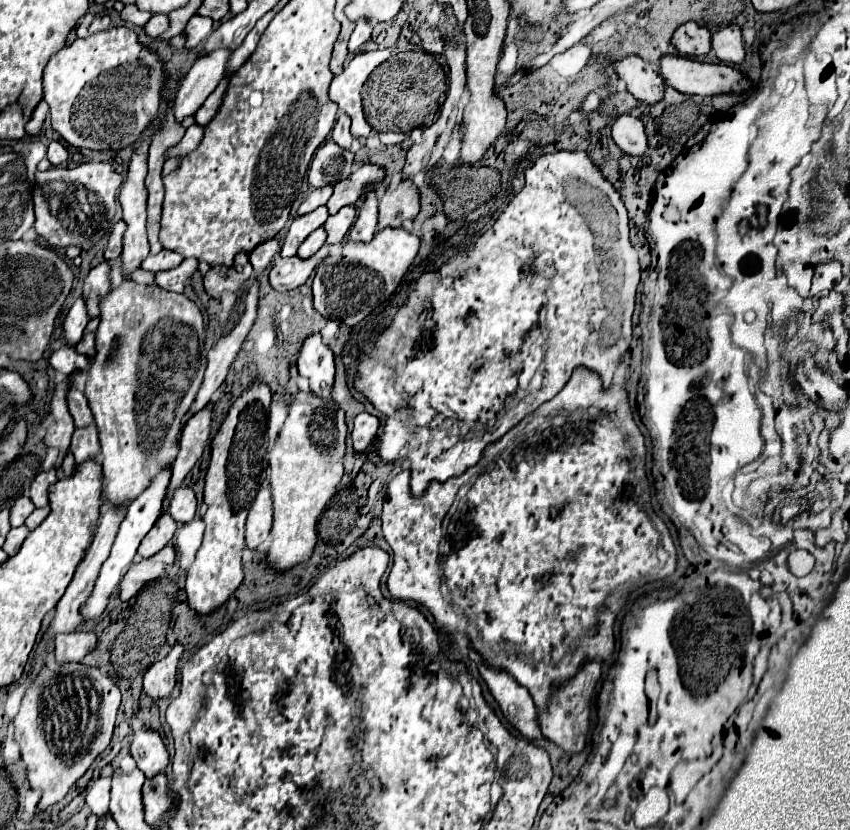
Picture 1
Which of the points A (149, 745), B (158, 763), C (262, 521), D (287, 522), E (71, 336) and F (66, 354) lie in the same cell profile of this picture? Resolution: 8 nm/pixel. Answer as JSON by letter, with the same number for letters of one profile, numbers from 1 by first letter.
{"A":1,"B":1,"C":2,"D":3,"E":4,"F":5}

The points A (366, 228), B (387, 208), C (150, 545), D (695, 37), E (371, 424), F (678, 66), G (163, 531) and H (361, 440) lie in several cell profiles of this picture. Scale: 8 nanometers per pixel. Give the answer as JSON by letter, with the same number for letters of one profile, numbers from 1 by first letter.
{"A":1,"B":2,"C":3,"D":4,"E":5,"F":6,"G":3,"H":5}

